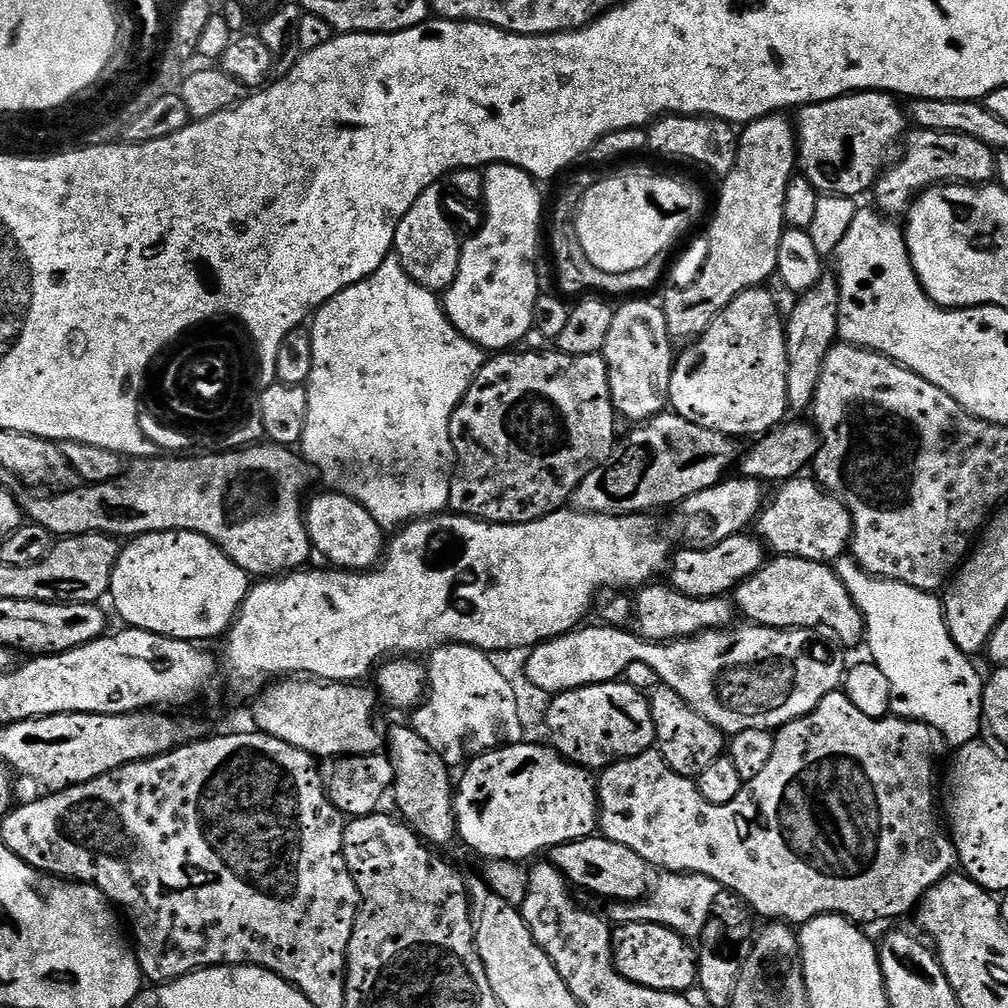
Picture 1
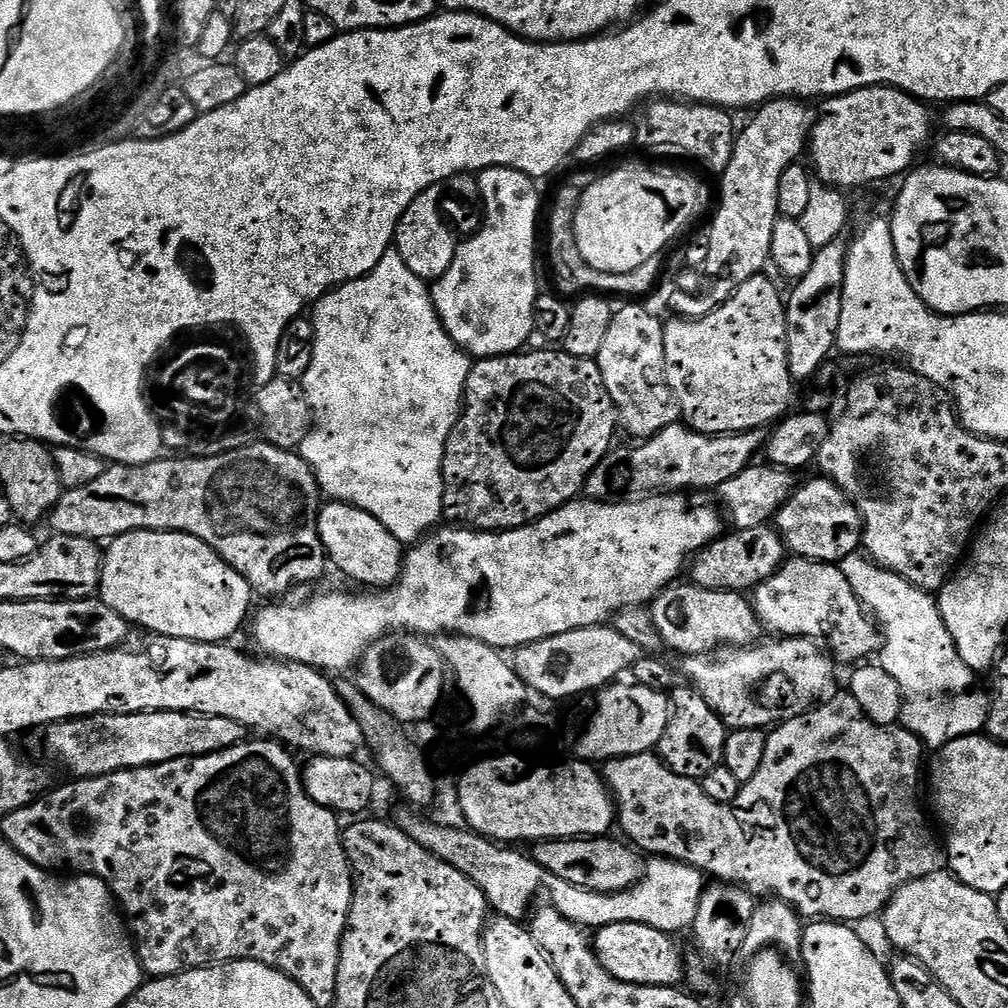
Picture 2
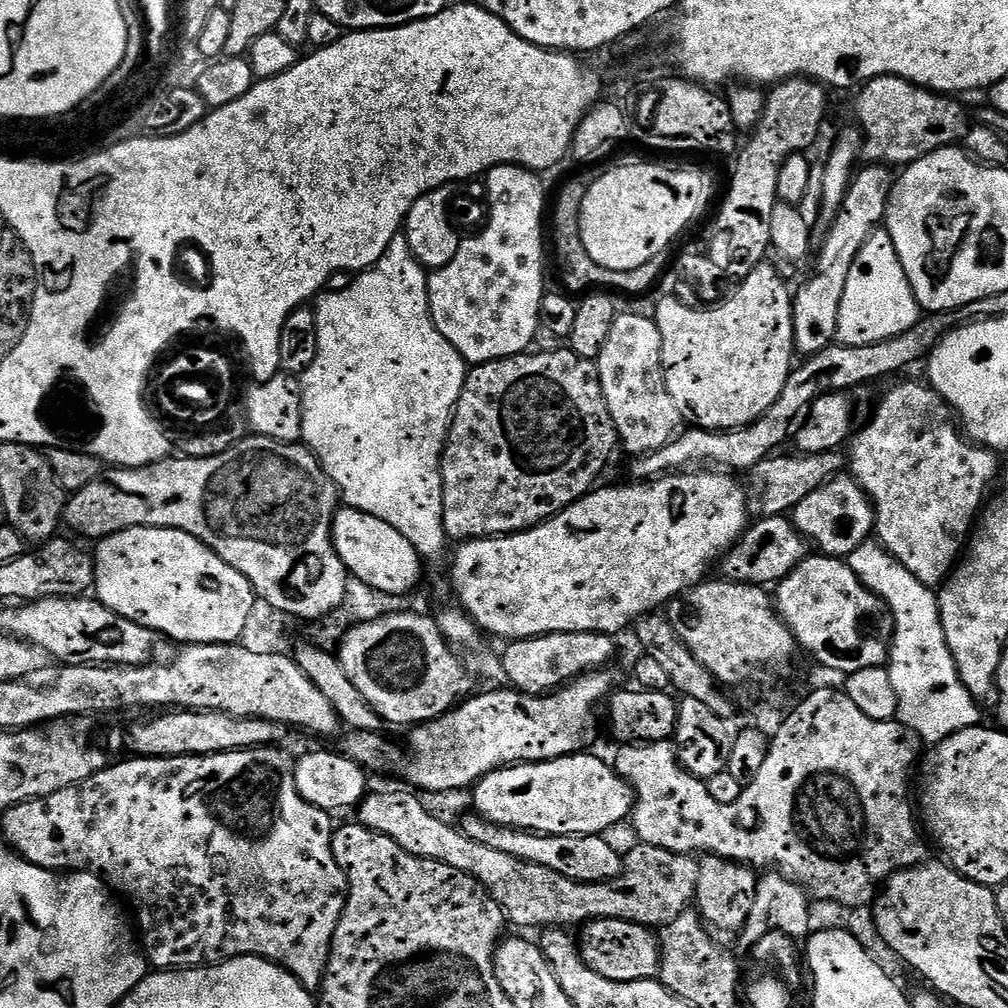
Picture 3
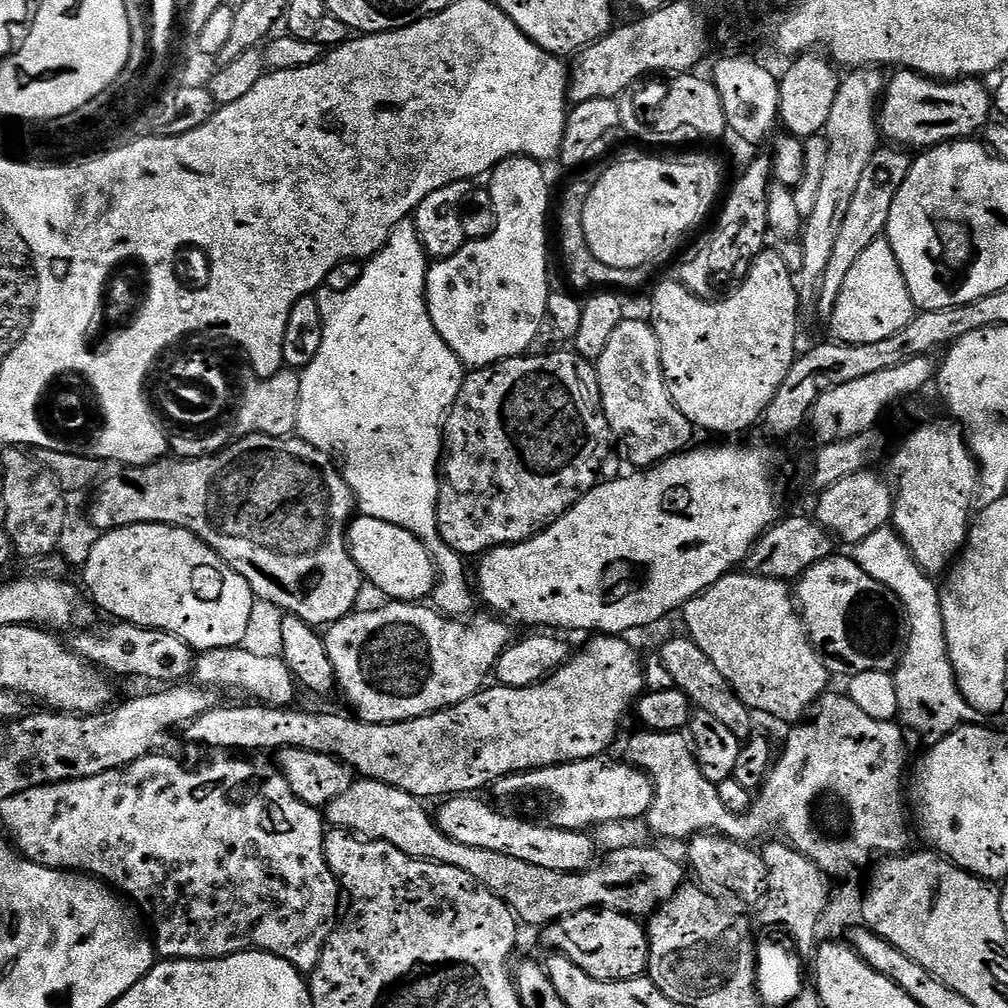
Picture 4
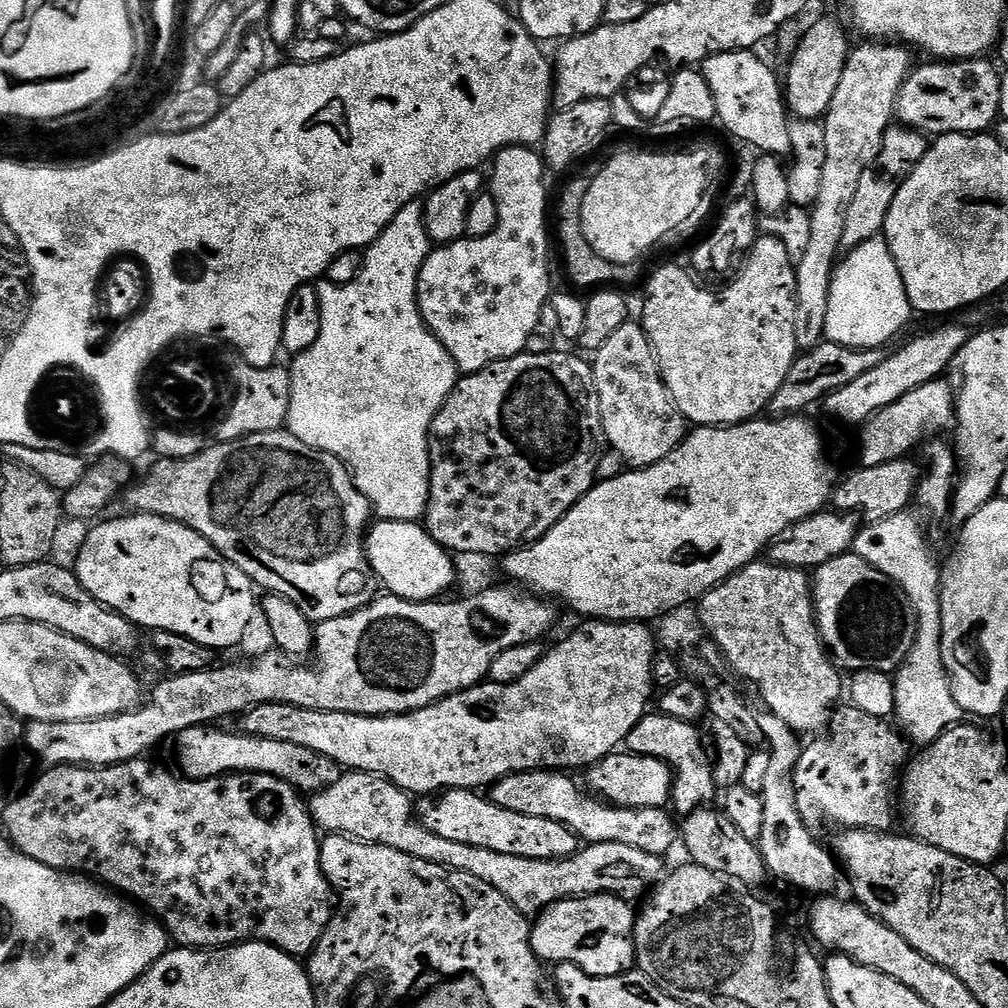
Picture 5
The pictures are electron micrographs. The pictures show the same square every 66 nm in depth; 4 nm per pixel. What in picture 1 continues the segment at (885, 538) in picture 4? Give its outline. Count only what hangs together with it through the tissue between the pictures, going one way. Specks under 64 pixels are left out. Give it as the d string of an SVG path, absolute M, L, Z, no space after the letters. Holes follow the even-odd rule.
M845 554L834 562L842 586L864 615L866 645L872 651L871 663L886 674L892 687L892 712L905 720L917 720L929 724L952 746L971 744L982 732L984 724L985 677L971 664L969 653L963 652L954 642L944 621L944 605L939 595L920 592L914 586L906 586L897 580L886 580L883 576L872 576L856 561L855 556Z

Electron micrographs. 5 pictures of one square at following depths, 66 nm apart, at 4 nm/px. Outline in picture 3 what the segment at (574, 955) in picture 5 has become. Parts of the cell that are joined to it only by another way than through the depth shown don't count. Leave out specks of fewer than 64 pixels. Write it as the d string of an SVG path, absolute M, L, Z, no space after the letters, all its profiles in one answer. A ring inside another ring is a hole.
M589 920L581 932L584 933L578 936L578 943L582 958L602 978L634 982L653 979L659 973L662 944L653 929L629 920Z

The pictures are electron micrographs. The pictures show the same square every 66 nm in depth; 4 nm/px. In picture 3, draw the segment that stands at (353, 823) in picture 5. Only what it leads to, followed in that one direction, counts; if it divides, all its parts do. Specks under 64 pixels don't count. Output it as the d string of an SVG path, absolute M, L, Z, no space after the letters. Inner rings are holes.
M376 790L369 791L368 795L360 801L358 805L359 823L363 824L365 828L368 828L371 832L377 832L382 834L386 838L390 838L394 842L398 842L398 846L402 846L402 850L406 850L410 854L415 856L421 856L427 860L433 860L434 862L442 862L446 866L454 866L454 870L462 870L467 876L472 876L476 881L481 884L482 887L488 891L504 907L504 915L509 921L512 920L520 928L540 928L539 930L548 930L553 926L572 926L568 924L577 924L577 926L583 926L588 923L589 920L629 920L635 924L643 924L646 928L653 930L663 929L665 926L675 922L680 915L689 911L693 907L696 900L696 891L698 890L698 878L700 877L700 861L695 855L685 854L682 852L671 852L670 850L662 850L658 846L650 846L649 844L642 844L639 842L633 843L633 848L623 853L622 856L622 871L620 875L613 877L612 880L603 880L600 884L584 884L582 881L571 880L566 878L562 874L554 874L554 870L546 870L546 866L538 866L534 862L526 862L525 860L519 860L514 858L510 854L502 854L502 850L493 850L490 846L482 846L482 842L474 842L474 838L466 838L466 834L461 832L459 827L455 823L447 824L444 820L439 820L422 801L421 797L417 795L415 791L404 790L408 792L376 792Z

